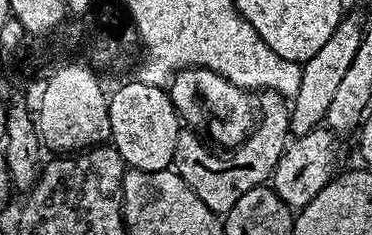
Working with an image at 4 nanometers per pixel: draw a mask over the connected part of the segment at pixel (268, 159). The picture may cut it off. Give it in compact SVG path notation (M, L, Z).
M263 91L259 96L262 97L257 97L256 100L256 123L243 144L236 148L218 151L207 146L203 137L199 136L197 132L193 130L179 131L172 165L173 171L177 172L180 178L184 178L184 182L188 182L188 186L192 186L192 190L198 195L200 202L204 202L204 206L208 206L208 210L219 214L228 213L232 210L232 206L236 206L236 202L240 202L240 198L244 194L248 194L248 190L263 187L273 177L276 162L280 162L280 154L286 149L288 137L291 135L291 105L288 103L287 97L282 96L279 92L268 91Z

